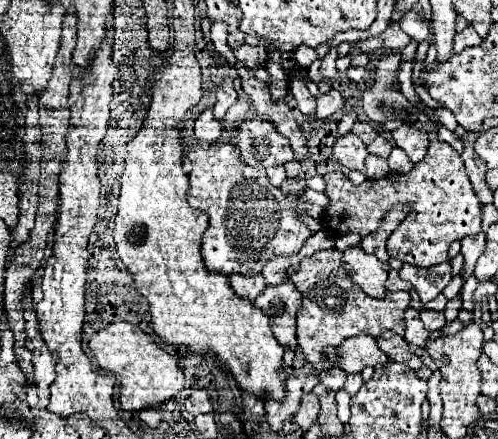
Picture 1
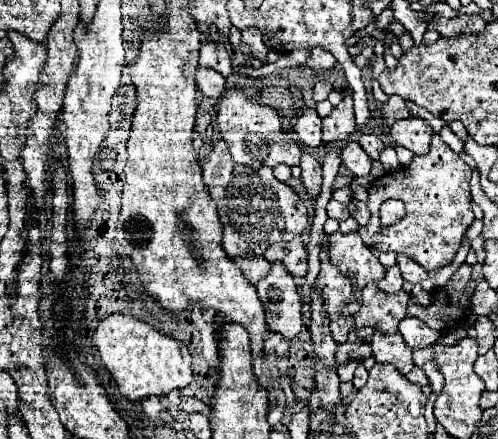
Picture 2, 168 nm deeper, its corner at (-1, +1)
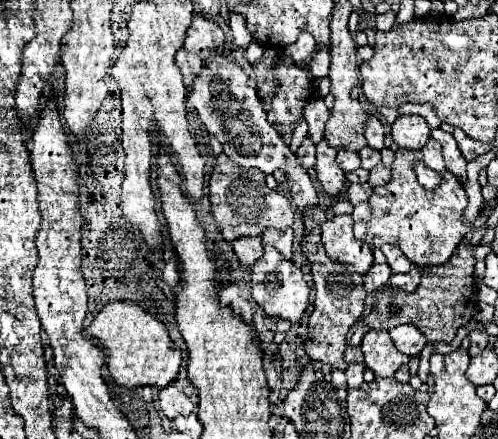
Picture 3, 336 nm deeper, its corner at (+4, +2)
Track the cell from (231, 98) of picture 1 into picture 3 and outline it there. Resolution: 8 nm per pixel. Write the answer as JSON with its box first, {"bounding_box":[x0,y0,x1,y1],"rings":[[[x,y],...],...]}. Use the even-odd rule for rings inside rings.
{"bounding_box":[175,49,203,87],"rings":[[[181,49],[181,51],[175,55],[175,63],[177,63],[177,67],[179,67],[181,73],[183,73],[183,83],[185,83],[187,87],[191,87],[195,75],[199,75],[199,71],[203,69],[201,57],[195,55],[195,53],[189,53],[189,51],[185,51],[185,49]]]}

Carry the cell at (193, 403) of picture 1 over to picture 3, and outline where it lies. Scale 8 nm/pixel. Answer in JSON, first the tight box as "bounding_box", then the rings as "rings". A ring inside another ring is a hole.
{"bounding_box":[161,384,193,419],"rings":[[[170,384],[161,390],[161,409],[169,419],[177,415],[188,415],[193,409],[193,404],[188,397],[174,384]]]}

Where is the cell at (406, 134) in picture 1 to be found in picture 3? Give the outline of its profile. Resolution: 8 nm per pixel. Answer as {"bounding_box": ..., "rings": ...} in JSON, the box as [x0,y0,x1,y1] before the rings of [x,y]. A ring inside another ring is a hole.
{"bounding_box":[391,115,431,149],"rings":[[[401,115],[391,125],[391,137],[399,147],[421,149],[431,139],[431,129],[419,115]]]}

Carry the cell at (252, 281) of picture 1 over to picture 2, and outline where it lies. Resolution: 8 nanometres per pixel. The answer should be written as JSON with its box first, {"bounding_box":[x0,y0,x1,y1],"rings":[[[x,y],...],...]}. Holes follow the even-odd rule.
{"bounding_box":[234,256,270,284],"rings":[[[244,256],[244,258],[236,258],[234,262],[250,284],[256,284],[260,278],[266,278],[266,274],[270,272],[270,264],[266,262],[264,256]]]}

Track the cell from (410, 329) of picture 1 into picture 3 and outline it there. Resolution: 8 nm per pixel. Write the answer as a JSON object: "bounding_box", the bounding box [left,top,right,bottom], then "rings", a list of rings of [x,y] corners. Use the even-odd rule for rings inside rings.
{"bounding_box":[389,325,427,357],"rings":[[[399,325],[399,327],[391,329],[389,335],[391,335],[395,347],[409,357],[417,357],[427,343],[425,335],[415,325]]]}

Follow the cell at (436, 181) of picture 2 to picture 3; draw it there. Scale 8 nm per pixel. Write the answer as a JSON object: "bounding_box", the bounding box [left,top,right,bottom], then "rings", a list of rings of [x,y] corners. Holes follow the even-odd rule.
{"bounding_box":[353,139,473,265],"rings":[[[429,139],[423,149],[411,151],[411,149],[397,149],[393,161],[393,177],[387,185],[375,187],[373,195],[369,197],[371,205],[371,219],[357,221],[353,227],[353,233],[357,239],[369,243],[369,247],[381,247],[385,243],[397,245],[403,255],[419,265],[441,265],[449,261],[457,245],[465,239],[467,233],[473,231],[473,223],[463,221],[463,211],[467,207],[467,195],[461,185],[461,181],[451,175],[445,167],[441,145],[435,139]],[[423,161],[427,167],[437,171],[443,181],[435,191],[427,191],[419,185],[413,163]]]}

